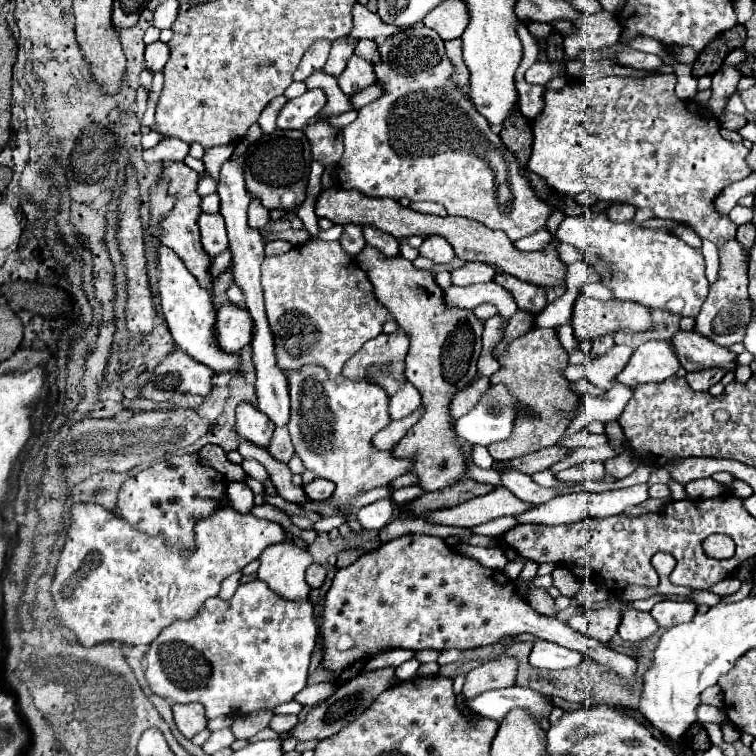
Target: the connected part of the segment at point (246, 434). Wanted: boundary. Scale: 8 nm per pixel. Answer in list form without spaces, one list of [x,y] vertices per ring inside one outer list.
[[[239,404],[237,406],[237,434],[261,448],[269,446],[269,440],[273,436],[273,422],[267,420],[265,414],[261,414],[253,404]]]

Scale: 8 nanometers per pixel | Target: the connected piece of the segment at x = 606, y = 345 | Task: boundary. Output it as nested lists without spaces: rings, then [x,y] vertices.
[[[605,334],[605,336],[597,338],[597,340],[593,342],[591,356],[601,356],[601,354],[603,354],[603,352],[607,352],[613,344],[615,344],[615,342],[613,342],[613,336],[611,336],[611,334]]]

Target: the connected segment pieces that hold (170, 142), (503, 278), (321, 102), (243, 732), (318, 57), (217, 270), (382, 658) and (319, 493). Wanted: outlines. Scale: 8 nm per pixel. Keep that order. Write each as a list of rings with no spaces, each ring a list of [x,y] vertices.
[[[163,137],[154,148],[143,151],[143,159],[151,161],[178,161],[184,162],[189,152],[189,144],[177,138]]]
[[[499,272],[493,280],[513,294],[519,310],[523,310],[523,312],[529,312],[529,314],[535,316],[547,306],[543,288],[537,288],[533,284],[527,284],[527,282],[521,282],[519,278],[515,278],[511,274],[505,274],[505,272]]]
[[[307,90],[303,96],[287,100],[277,116],[277,128],[281,130],[301,130],[309,120],[313,120],[325,106],[327,98],[323,90]]]
[[[253,712],[245,716],[237,716],[231,724],[231,730],[235,732],[235,738],[251,738],[265,726],[269,726],[273,712]]]
[[[319,40],[315,42],[303,56],[299,68],[293,74],[293,80],[303,82],[305,78],[309,78],[313,72],[321,70],[329,58],[329,50],[331,50],[331,42],[329,40]]]
[[[225,250],[225,252],[221,252],[219,256],[215,256],[215,258],[211,258],[211,266],[209,266],[209,274],[213,274],[213,278],[217,278],[227,266],[231,264],[231,252],[229,250]]]
[[[387,650],[387,652],[381,652],[377,658],[371,658],[365,664],[365,670],[377,670],[377,668],[385,668],[385,666],[397,668],[399,664],[411,660],[413,654],[415,652],[411,652],[411,650]]]
[[[315,478],[313,482],[305,484],[305,496],[309,496],[309,500],[327,500],[333,490],[335,490],[335,484],[327,484],[329,480],[321,480],[321,478]]]

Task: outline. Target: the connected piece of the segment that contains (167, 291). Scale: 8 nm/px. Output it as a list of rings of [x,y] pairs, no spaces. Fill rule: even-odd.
[[[157,246],[157,270],[159,270],[159,302],[165,316],[165,322],[173,334],[175,344],[187,352],[197,362],[209,366],[215,372],[229,372],[235,374],[239,370],[239,354],[227,354],[221,352],[213,338],[213,324],[215,324],[215,312],[211,304],[211,296],[207,290],[203,290],[197,282],[197,278],[185,268],[183,260],[167,246]]]

